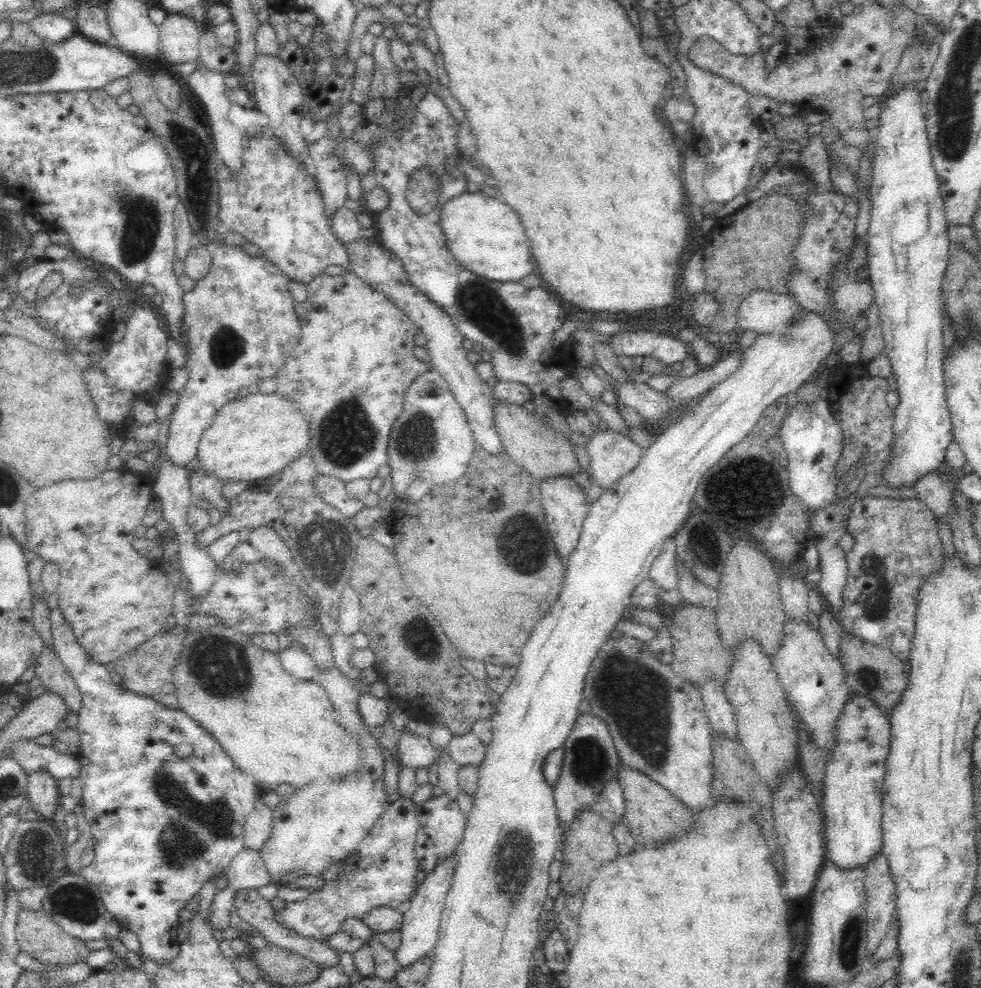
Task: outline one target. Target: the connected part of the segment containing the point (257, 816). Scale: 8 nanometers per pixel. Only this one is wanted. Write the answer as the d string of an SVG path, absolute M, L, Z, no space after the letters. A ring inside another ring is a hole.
M258 797L252 812L248 814L243 828L244 846L250 850L260 850L273 829L273 809Z

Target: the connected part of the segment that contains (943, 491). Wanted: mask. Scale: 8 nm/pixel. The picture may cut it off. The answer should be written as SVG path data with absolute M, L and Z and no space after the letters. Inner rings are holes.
M939 472L923 474L913 484L917 499L921 500L937 518L948 523L952 512L952 487L939 477Z

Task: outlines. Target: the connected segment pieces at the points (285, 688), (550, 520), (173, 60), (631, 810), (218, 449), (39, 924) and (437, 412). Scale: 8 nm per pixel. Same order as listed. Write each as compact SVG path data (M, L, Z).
M222 624L218 626L210 626L210 628L200 628L200 630L188 629L188 636L184 638L182 650L180 650L180 660L176 660L173 669L173 683L175 686L175 694L178 699L178 708L184 711L188 716L192 717L202 728L205 728L215 739L218 744L227 752L227 755L236 763L236 766L245 774L251 776L258 784L259 791L275 790L278 784L290 784L294 788L302 788L314 780L326 778L342 778L342 776L350 776L358 770L358 764L362 762L360 756L360 747L358 747L358 739L348 733L338 720L334 712L334 705L328 693L324 691L324 687L316 681L302 681L298 678L288 674L283 670L280 659L276 653L256 648L250 642L250 635L242 634L236 630L228 628Z
M568 475L554 476L554 478L542 480L540 490L542 490L541 500L544 500L542 506L544 506L545 518L552 541L559 557L566 562L579 542L583 522L589 512L586 494L578 486L578 482Z
M167 14L164 22L159 25L159 45L164 63L169 67L181 63L192 63L199 59L199 24L191 16Z
M620 764L616 778L624 791L624 803L626 803L624 820L629 826L631 835L640 846L666 842L674 834L682 834L694 820L694 813L685 804L682 804L681 800L678 800L671 792L643 772Z
M248 394L233 402L228 402L210 424L198 442L196 457L202 462L203 470L209 475L216 475L220 480L232 479L233 482L254 482L260 478L272 476L284 471L284 468L304 455L309 450L311 429L303 413L285 397L278 394Z
M23 908L18 914L18 922L16 922L16 941L22 952L28 953L40 963L46 965L62 965L68 966L76 964L76 962L86 962L86 958L90 951L86 946L86 942L77 940L66 934L54 920L42 910L34 911Z
M433 368L417 376L404 396L404 408L392 426L387 444L387 464L392 469L390 478L394 496L404 498L404 492L415 478L424 478L428 485L452 484L462 478L475 446L466 414L457 404L444 377Z

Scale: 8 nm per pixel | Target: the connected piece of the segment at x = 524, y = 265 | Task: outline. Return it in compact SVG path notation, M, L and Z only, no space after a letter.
M466 192L446 202L440 210L440 226L450 253L471 273L498 282L519 282L534 270L518 214L483 192Z

